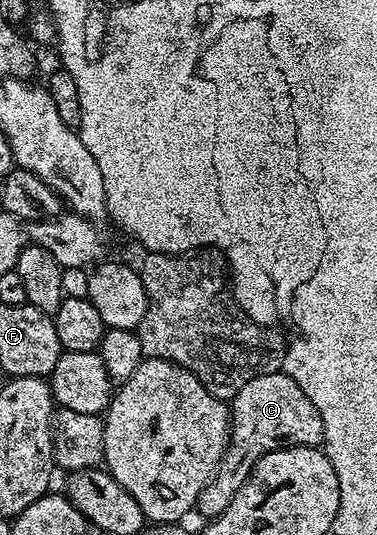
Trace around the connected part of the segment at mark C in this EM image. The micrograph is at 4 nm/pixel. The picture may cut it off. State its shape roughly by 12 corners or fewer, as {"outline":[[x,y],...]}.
{"outline":[[282,370],[230,402],[228,449],[196,499],[222,514],[256,461],[320,446],[314,402]]}

